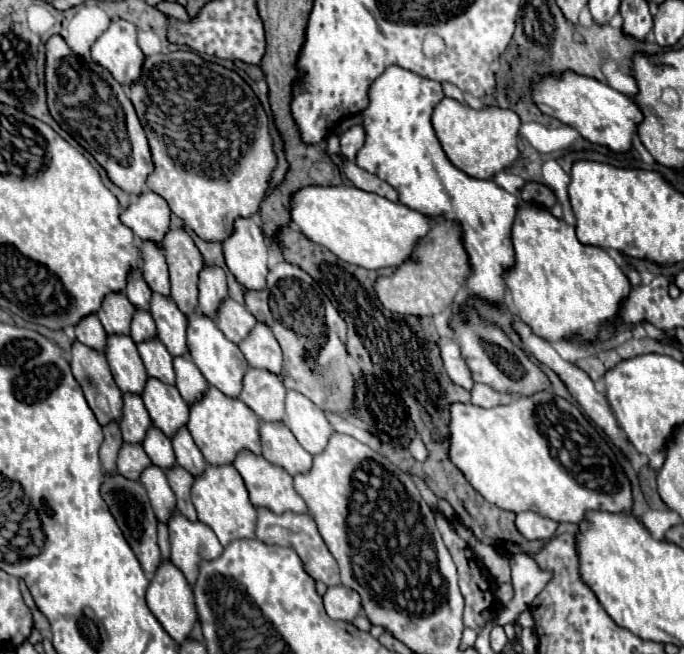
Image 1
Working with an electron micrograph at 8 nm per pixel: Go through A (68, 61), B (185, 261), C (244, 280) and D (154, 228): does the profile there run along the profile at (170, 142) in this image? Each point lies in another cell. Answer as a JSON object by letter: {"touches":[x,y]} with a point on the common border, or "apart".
{"A":{"touches":[144,134]},"B":{"touches":[190,231]},"C":{"touches":[233,227]},"D":{"touches":[162,198]}}

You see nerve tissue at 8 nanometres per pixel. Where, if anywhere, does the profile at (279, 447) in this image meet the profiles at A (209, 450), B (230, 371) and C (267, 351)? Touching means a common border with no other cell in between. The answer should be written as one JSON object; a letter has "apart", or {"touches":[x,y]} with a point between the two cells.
{"A":{"touches":[260,437]},"B":"apart","C":"apart"}

